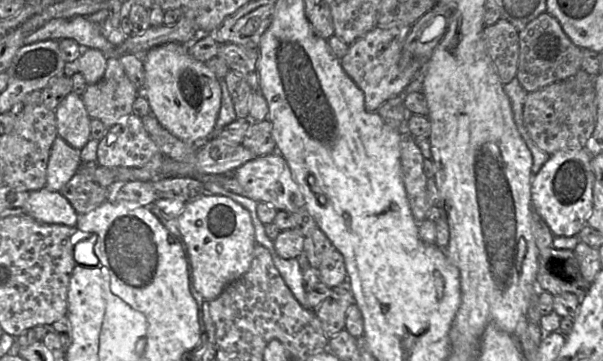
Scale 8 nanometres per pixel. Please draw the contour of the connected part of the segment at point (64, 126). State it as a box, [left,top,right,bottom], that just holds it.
[55,93,91,150]

